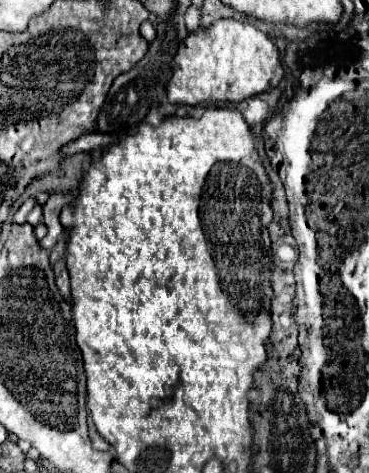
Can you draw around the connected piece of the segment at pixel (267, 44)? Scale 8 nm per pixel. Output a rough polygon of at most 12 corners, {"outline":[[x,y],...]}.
{"outline":[[221,19],[179,45],[173,105],[275,89],[279,49]]}

